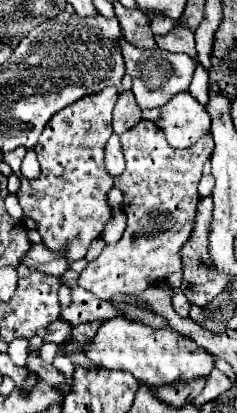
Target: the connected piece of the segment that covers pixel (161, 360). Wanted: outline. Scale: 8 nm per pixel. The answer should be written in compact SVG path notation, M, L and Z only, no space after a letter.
M114 317L106 321L92 343L84 347L84 353L90 361L100 363L104 369L116 369L132 373L140 383L148 385L174 385L188 383L198 377L208 377L214 369L214 357L200 349L194 341L180 337L180 333L172 333L172 329L152 329L142 323L132 323L124 317Z

